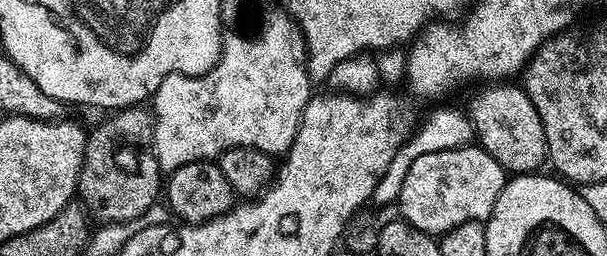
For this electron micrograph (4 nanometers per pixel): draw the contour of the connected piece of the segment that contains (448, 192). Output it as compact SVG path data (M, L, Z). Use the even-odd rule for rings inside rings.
M474 144L463 148L434 151L422 155L409 168L397 202L402 220L432 235L448 233L453 227L470 221L486 222L499 201L508 174L482 147Z

